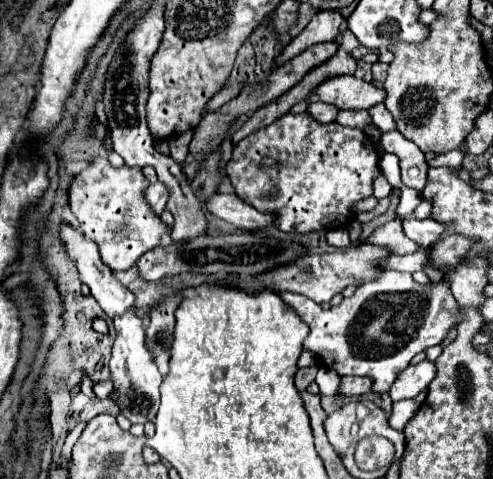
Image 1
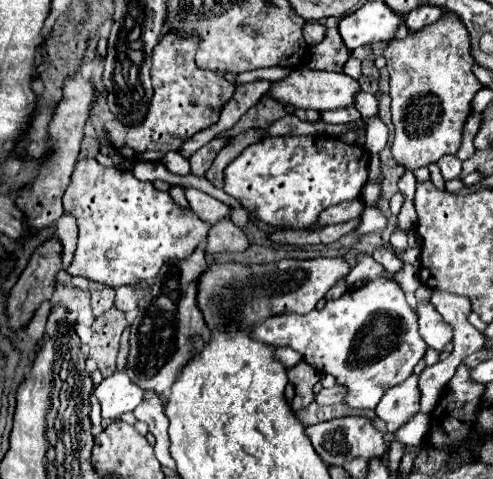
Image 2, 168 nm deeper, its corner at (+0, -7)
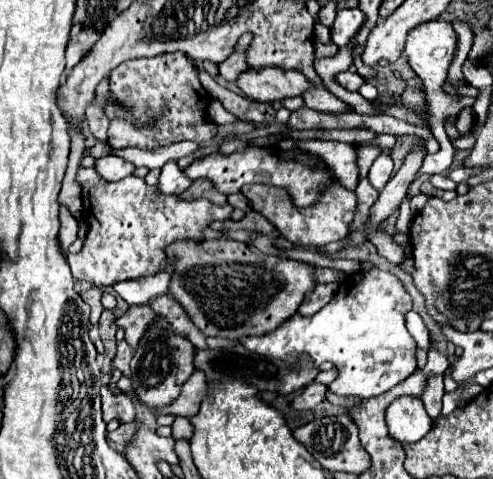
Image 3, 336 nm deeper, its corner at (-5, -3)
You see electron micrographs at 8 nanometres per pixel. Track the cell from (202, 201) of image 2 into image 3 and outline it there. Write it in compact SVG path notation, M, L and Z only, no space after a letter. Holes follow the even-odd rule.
M170 160L162 166L160 170L160 178L158 178L158 188L164 194L182 194L186 188L190 188L190 180L186 180L186 176L182 176L182 170L178 168L176 160Z

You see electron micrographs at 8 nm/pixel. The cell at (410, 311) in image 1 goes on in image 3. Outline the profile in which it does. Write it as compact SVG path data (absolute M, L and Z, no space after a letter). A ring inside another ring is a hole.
M376 268L360 270L356 274L346 276L340 282L340 290L332 298L332 302L326 304L314 316L302 316L296 312L294 316L290 316L290 320L282 322L276 330L262 334L262 336L244 338L244 344L256 354L270 356L286 364L294 364L302 354L308 354L314 366L320 366L322 362L328 360L338 368L338 378L328 388L334 394L344 396L344 398L366 400L366 398L388 392L390 388L406 380L416 370L416 342L404 326L404 316L408 310L412 310L412 298L396 276L392 276L390 272L376 270Z

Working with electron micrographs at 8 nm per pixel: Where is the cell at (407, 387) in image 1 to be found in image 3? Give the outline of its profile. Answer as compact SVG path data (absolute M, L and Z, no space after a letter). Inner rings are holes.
M402 396L402 400L394 400L394 404L390 404L386 410L386 424L390 436L402 444L418 442L432 428L432 420L426 414L424 404L420 400L410 400L410 396Z

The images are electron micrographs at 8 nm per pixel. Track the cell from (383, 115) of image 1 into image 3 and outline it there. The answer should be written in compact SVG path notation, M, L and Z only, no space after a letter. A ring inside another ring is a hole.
M340 72L340 74L336 74L336 78L334 78L342 88L346 88L346 90L350 90L350 92L354 92L354 90L358 90L362 84L364 84L364 80L356 74L356 72Z

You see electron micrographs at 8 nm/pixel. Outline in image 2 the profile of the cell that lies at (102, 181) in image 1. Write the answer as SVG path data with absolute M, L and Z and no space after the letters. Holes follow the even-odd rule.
M95 158L75 164L63 206L65 214L75 216L79 226L75 258L67 272L111 288L151 280L167 260L187 258L209 230L191 210L181 210L169 192L155 190L151 182L137 180L129 170L103 168Z

